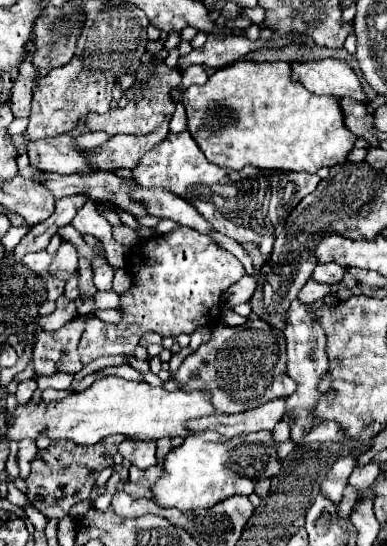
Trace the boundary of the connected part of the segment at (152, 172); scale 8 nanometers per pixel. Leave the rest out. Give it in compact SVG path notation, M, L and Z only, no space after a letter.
M189 131L179 135L169 133L153 151L145 153L133 169L133 179L141 187L159 187L189 201L219 233L235 239L249 253L255 267L255 279L261 277L261 267L267 261L273 241L281 233L289 213L305 195L313 193L321 181L321 177L313 173L257 169L253 165L233 171L213 165L205 159Z

